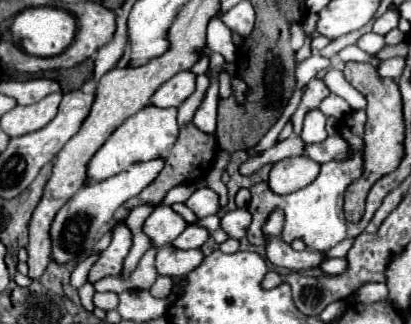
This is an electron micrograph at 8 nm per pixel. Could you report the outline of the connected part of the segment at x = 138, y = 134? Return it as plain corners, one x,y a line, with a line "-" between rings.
146,106
134,116
130,116
108,140
106,144
92,156
88,170
86,170
86,182
102,182
106,178
112,178
130,166
138,162
148,162
156,158
166,158
170,148
174,146
174,140
178,138
178,122
176,122
176,108
154,108

